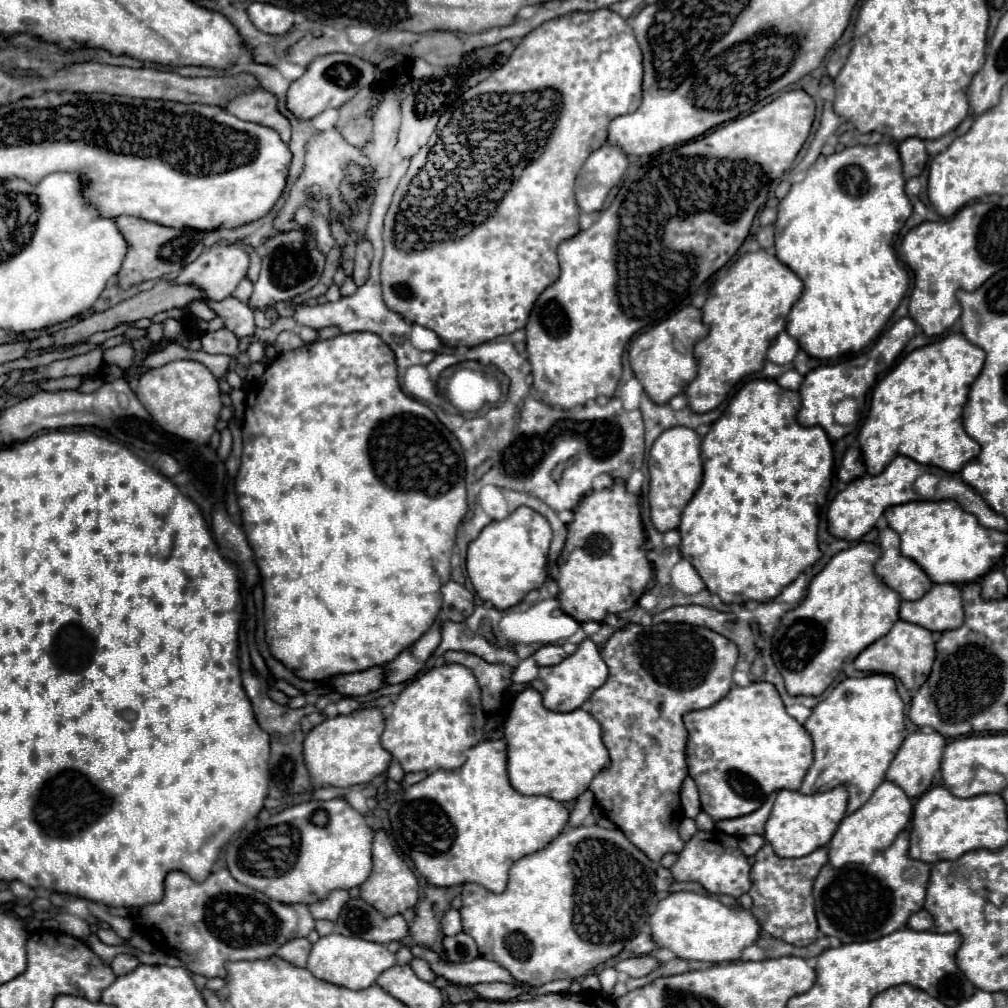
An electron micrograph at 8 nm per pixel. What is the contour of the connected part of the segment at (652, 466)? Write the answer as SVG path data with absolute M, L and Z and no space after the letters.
M674 426L662 432L649 451L649 505L652 510L652 524L660 532L676 530L680 524L680 514L690 502L694 492L702 482L702 458L700 458L702 438L692 428Z

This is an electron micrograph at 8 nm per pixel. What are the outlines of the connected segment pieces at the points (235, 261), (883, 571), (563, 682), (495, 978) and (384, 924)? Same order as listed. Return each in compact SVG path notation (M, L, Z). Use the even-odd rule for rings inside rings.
M224 240L216 242L212 248L204 250L194 262L186 264L180 274L172 280L174 284L192 284L198 290L202 290L210 300L224 300L228 298L236 286L246 278L248 274L248 266L250 266L250 254L244 248L244 242L236 242L236 244L226 244Z
M892 528L880 532L880 546L882 556L876 562L876 574L896 590L902 600L918 600L934 586L914 560L900 554L900 538Z
M586 638L572 656L566 656L560 664L542 666L538 672L538 678L528 684L520 684L520 690L526 686L536 688L542 694L544 706L548 710L572 712L572 710L580 708L590 698L590 694L606 682L606 678L608 678L608 666L604 664L604 660L600 656L598 646L590 638Z
M412 946L412 954L428 960L432 970L438 976L444 976L446 980L450 980L454 984L474 986L480 982L504 982L504 984L512 984L512 986L526 986L524 982L514 980L514 976L506 968L502 968L498 962L486 960L482 956L478 956L472 962L466 962L466 964L450 964L450 962L442 960L436 952L422 948L422 946Z
M350 898L334 924L334 932L388 944L392 940L404 940L408 936L408 924L402 914L384 918L374 906L370 906L362 898Z

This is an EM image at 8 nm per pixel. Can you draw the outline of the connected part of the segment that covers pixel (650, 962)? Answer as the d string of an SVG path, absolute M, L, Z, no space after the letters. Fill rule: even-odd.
M634 956L634 958L620 960L614 968L620 970L620 972L626 972L628 976L640 978L640 976L650 974L656 966L658 966L658 960L654 956Z

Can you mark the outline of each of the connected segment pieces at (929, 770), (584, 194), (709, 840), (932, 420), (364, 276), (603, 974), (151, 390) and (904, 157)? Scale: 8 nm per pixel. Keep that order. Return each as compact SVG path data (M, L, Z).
M912 732L900 746L896 758L892 760L886 778L894 784L902 784L902 790L916 798L924 794L934 774L940 770L942 752L946 738L940 732Z
M604 144L592 152L576 178L576 200L584 214L602 210L608 192L622 180L628 156L618 146Z
M698 832L690 842L686 842L684 850L678 854L678 860L670 868L678 882L696 880L710 894L728 894L738 898L740 894L750 890L750 864L746 856L738 848L738 840L734 836L722 832Z
M954 332L910 352L878 381L868 418L858 436L868 474L882 472L898 454L944 472L960 472L966 462L976 458L980 444L966 434L962 410L984 358L986 354L980 346L968 342L962 332Z
M362 240L356 244L356 256L354 256L354 282L356 286L362 286L368 280L368 266L372 260L372 246L370 242Z
M604 968L600 970L600 982L602 982L602 990L610 992L614 988L614 984L618 982L618 972L614 972L614 968Z
M176 360L160 368L150 368L140 376L136 396L166 432L198 444L208 444L222 410L218 380L196 360Z
M920 138L902 140L900 146L898 146L898 154L900 154L900 160L902 160L902 172L904 172L906 180L918 176L924 170L926 160L928 160L924 142Z

